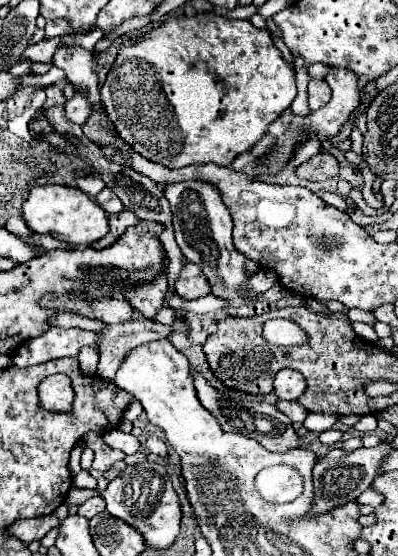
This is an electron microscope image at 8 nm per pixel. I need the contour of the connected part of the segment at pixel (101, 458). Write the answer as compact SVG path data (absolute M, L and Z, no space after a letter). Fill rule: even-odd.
M88 432L88 436L84 436L84 446L92 448L94 454L96 454L94 464L92 464L94 470L106 472L106 470L110 470L110 466L112 466L114 462L124 460L124 452L110 448L110 446L102 440L102 434L100 434L100 432Z

